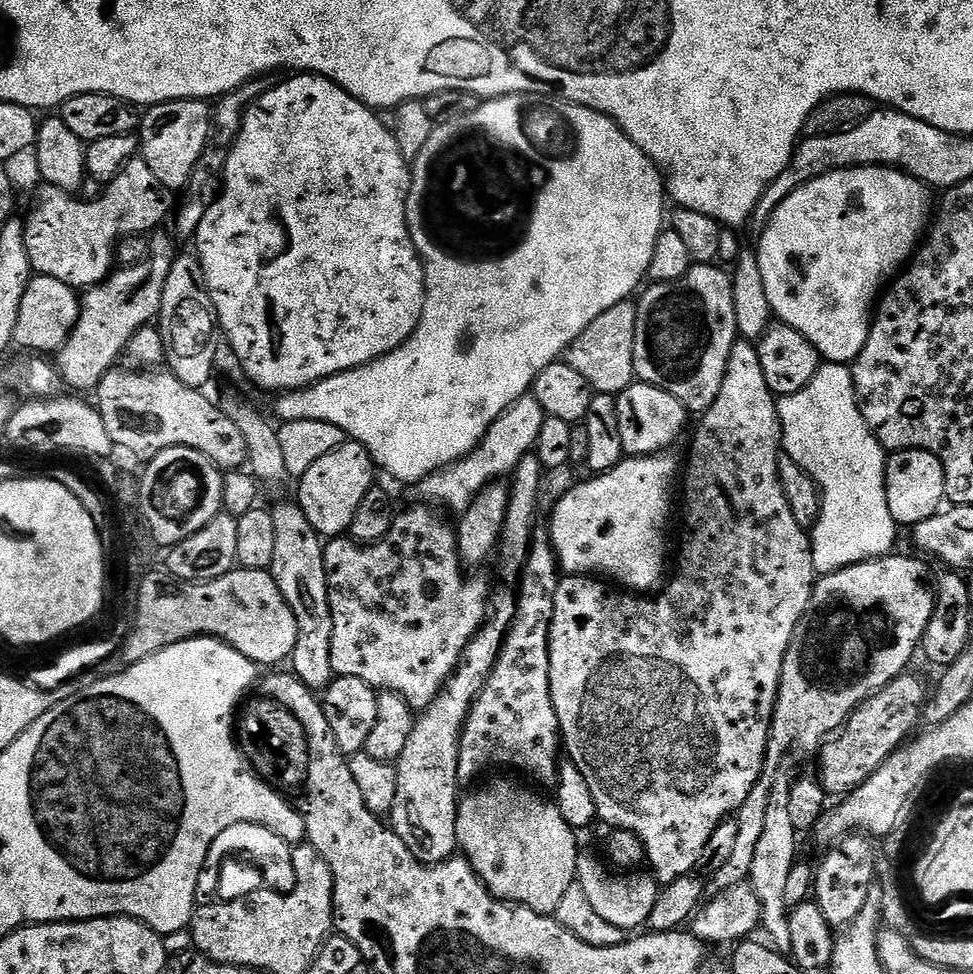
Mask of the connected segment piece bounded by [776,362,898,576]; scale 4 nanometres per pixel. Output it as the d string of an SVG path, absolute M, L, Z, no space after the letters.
M821 363L818 374L814 374L814 378L810 378L808 385L802 390L798 390L798 394L790 394L789 396L782 396L777 399L776 409L780 415L783 455L794 458L794 462L798 462L798 466L802 466L802 470L806 470L806 474L810 474L810 478L814 478L814 482L820 488L820 521L810 530L812 557L814 558L814 566L817 573L820 576L828 576L831 572L837 572L838 570L849 568L855 564L861 564L867 560L878 560L882 556L889 555L895 549L892 547L896 544L898 525L896 519L890 514L890 506L886 502L886 450L878 442L876 435L870 430L866 418L862 418L862 410L856 401L856 387L854 386L851 367L847 364Z

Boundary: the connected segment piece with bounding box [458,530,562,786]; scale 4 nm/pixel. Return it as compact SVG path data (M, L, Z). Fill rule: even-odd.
M537 531L532 537L532 549L528 552L528 560L519 577L516 616L512 619L508 637L504 640L490 678L480 691L479 698L472 704L472 709L468 711L468 721L460 736L458 781L476 780L479 776L486 775L488 768L517 768L540 784L555 785L562 763L562 737L550 694L550 626L554 618L554 594L561 579L556 552L552 549L552 537L547 531Z

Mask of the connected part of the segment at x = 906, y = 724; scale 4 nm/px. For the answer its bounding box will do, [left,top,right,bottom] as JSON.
[818,675,930,798]

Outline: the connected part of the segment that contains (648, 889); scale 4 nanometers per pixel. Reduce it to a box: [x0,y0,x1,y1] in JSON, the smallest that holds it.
[575,855,660,930]

